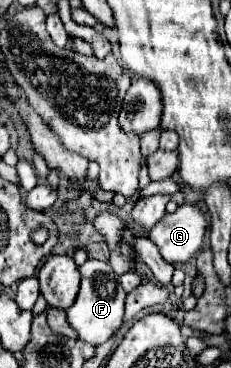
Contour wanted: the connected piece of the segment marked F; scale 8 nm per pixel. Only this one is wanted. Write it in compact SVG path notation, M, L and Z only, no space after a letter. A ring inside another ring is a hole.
M88 259L80 267L80 275L82 275L80 291L78 291L76 301L66 309L66 319L68 319L70 327L78 333L80 341L100 345L106 339L110 339L110 335L114 331L120 329L120 325L122 325L122 307L124 307L126 293L124 293L120 281L116 279L116 273L114 273L114 269L110 267L108 261Z

